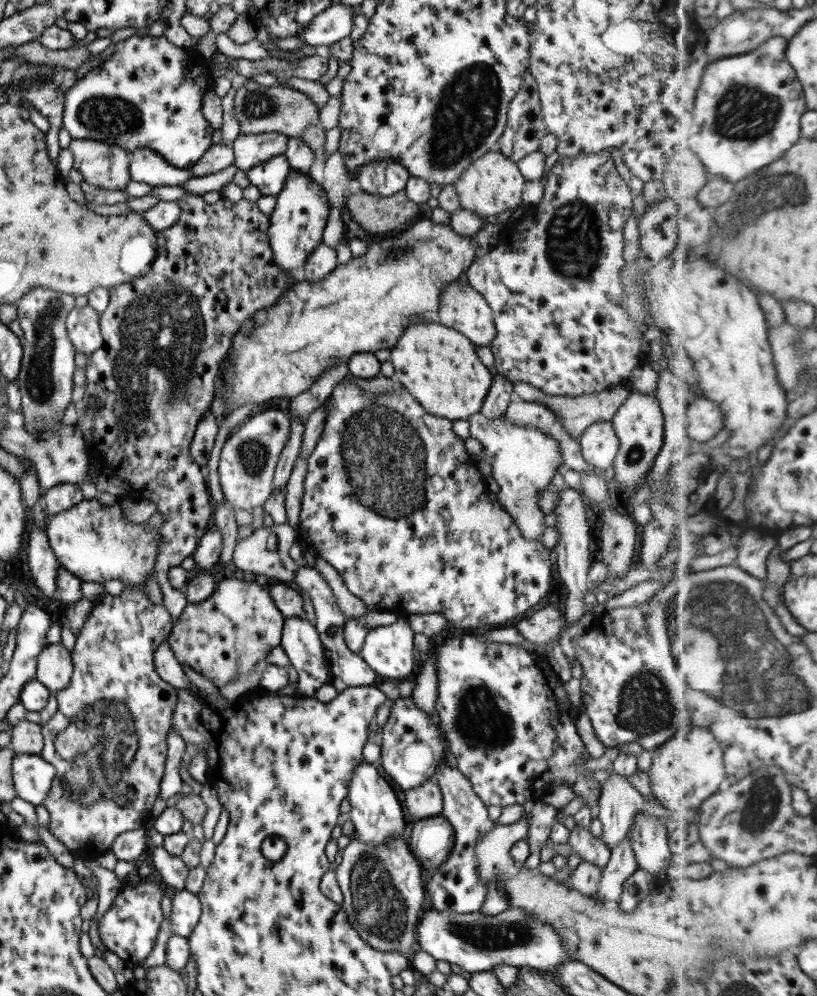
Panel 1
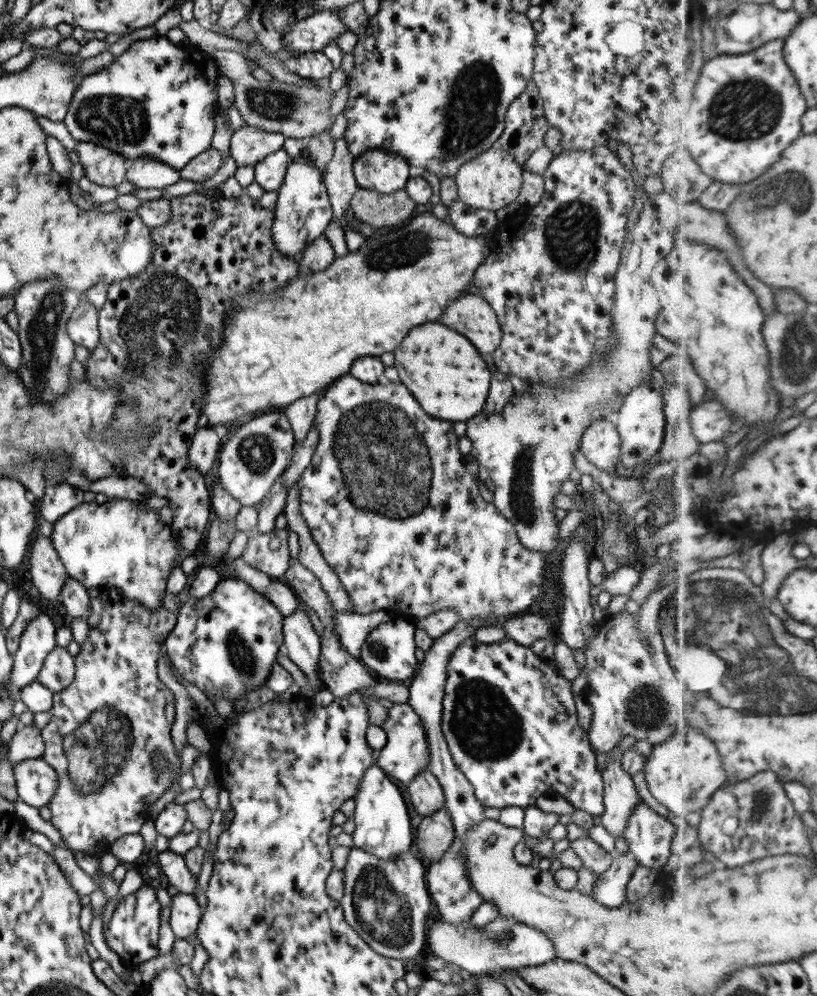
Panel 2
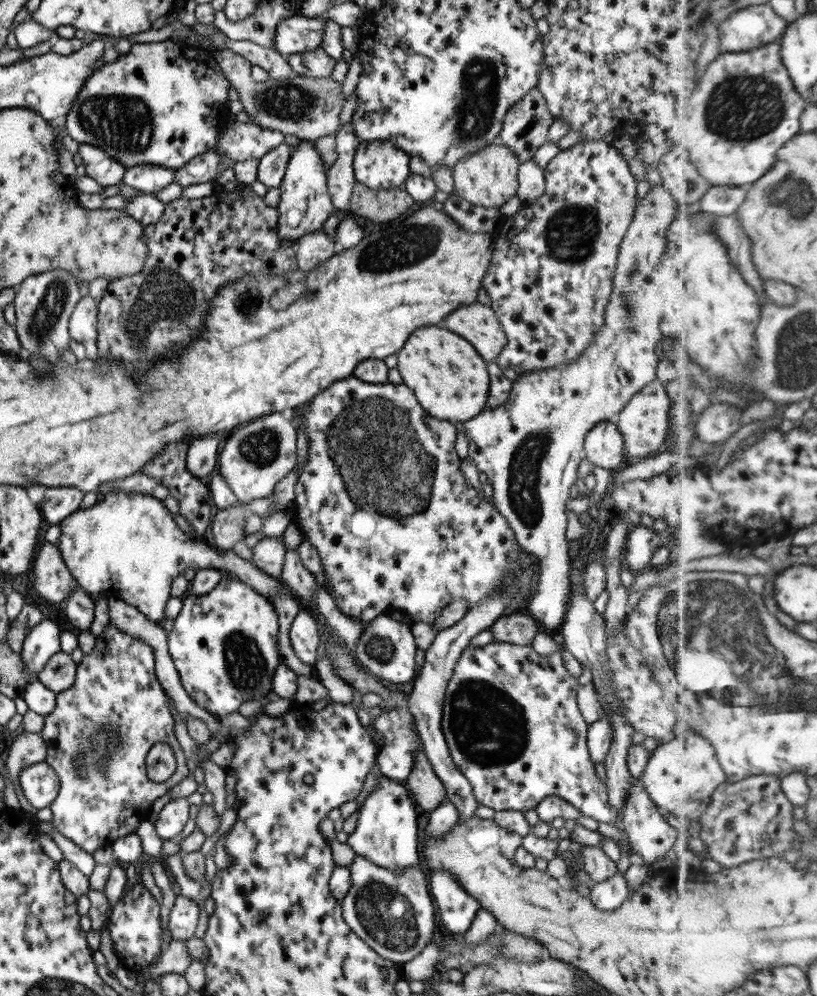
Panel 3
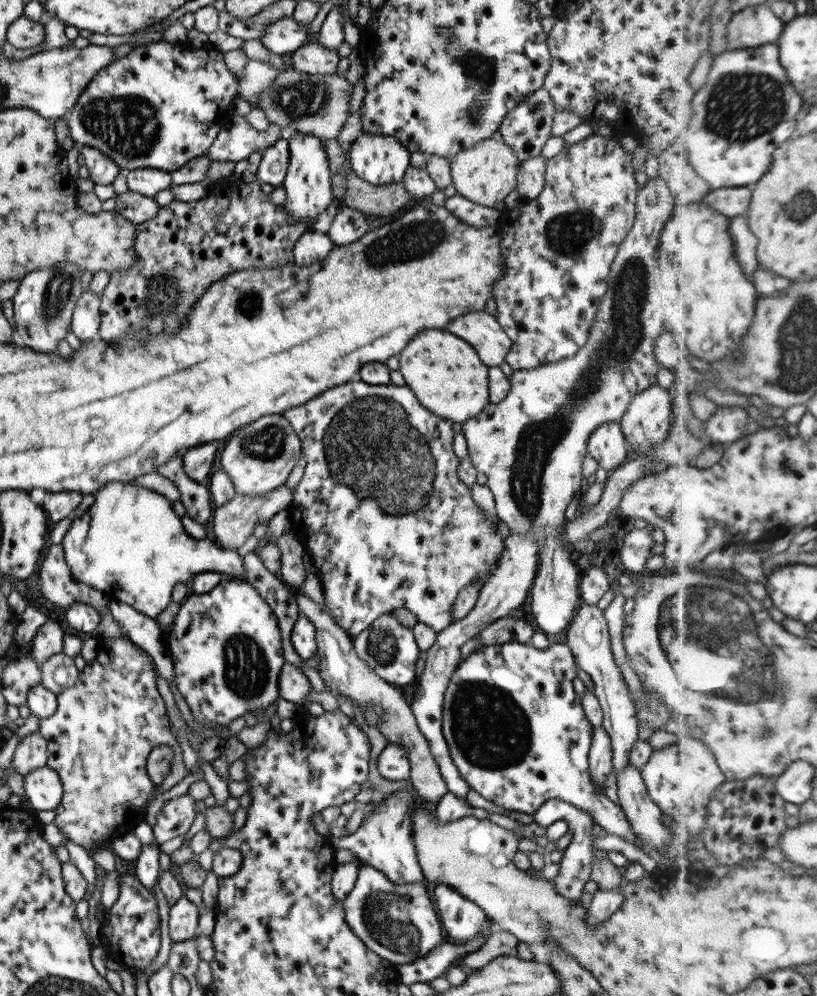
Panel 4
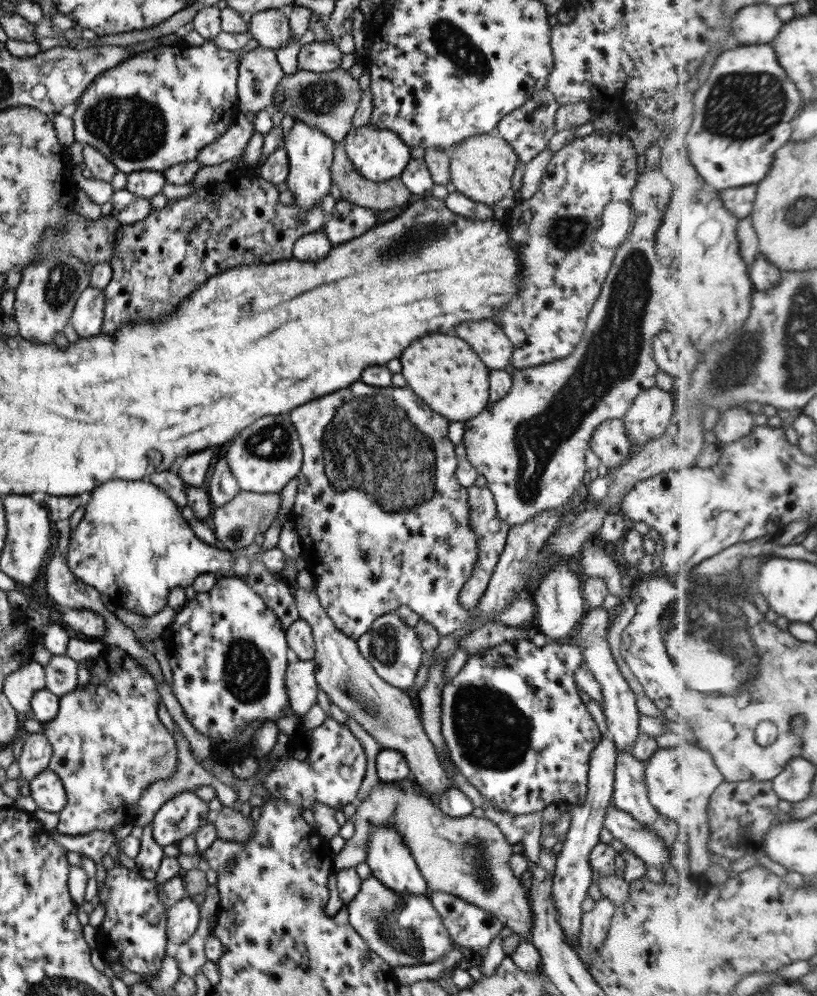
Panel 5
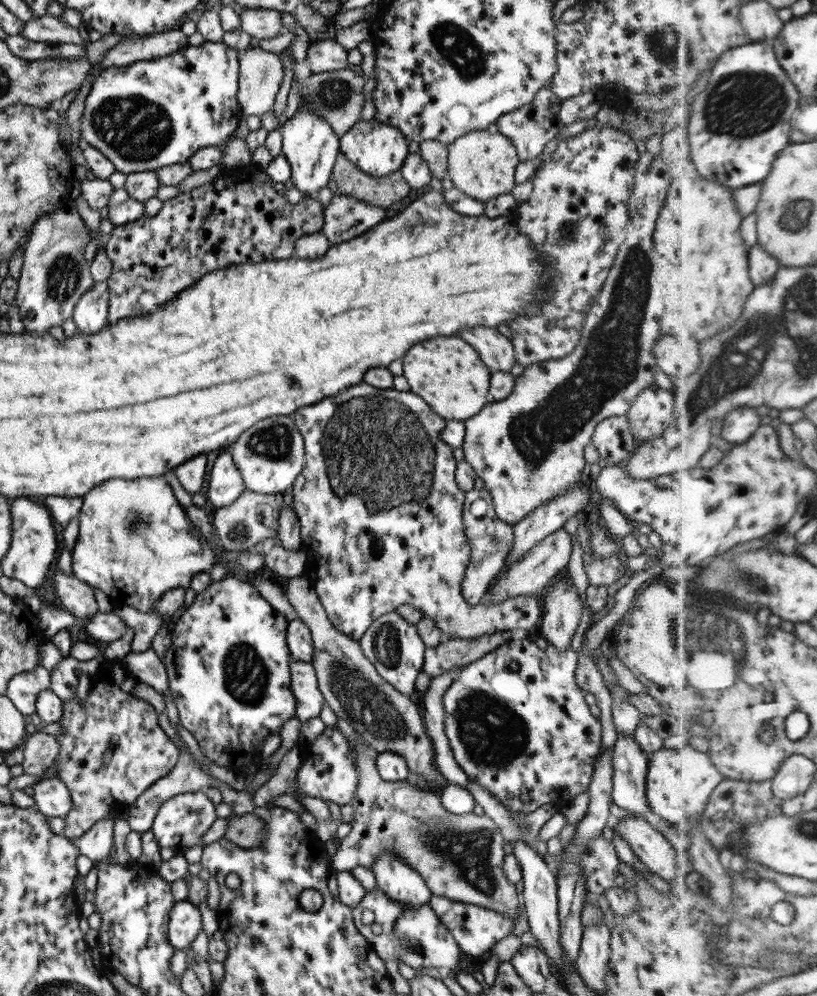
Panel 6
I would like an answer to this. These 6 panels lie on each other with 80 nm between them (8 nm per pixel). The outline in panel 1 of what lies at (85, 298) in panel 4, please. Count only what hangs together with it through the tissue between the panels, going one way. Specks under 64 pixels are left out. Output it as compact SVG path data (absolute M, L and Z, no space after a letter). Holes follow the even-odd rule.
M89 306L73 308L65 318L64 326L67 339L69 339L76 352L89 356L102 346L98 313Z

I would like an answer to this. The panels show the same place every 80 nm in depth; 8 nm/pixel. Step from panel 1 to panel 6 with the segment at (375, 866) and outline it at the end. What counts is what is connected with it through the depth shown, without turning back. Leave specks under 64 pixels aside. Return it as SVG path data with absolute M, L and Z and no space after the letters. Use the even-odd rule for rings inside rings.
M381 890L365 891L360 901L352 908L355 929L363 936L375 954L387 966L387 972L397 978L397 961L414 968L447 968L451 975L459 971L460 948L451 934L440 923L429 903L418 907L402 907Z

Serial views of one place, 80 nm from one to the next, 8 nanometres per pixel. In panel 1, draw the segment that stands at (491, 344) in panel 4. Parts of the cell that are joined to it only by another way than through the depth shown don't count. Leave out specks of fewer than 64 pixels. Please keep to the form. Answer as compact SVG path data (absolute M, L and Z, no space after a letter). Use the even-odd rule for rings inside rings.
M459 281L449 283L443 291L440 292L440 299L437 305L437 318L433 318L438 324L451 328L465 336L473 346L489 346L495 338L495 325L493 325L493 316L489 305L483 300L483 297L468 284Z

